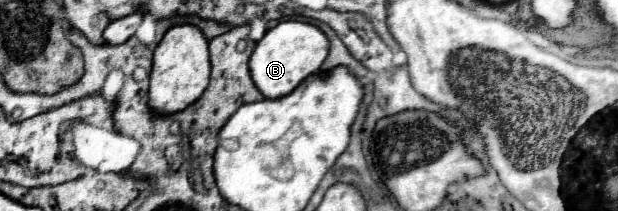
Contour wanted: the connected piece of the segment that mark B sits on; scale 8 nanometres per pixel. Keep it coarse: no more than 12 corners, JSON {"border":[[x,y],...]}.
{"border":[[280,21],[256,43],[250,75],[264,97],[322,69],[328,37]]}

